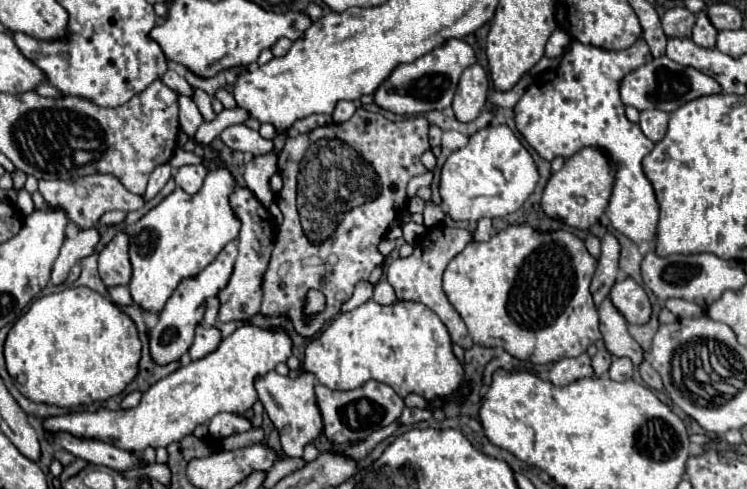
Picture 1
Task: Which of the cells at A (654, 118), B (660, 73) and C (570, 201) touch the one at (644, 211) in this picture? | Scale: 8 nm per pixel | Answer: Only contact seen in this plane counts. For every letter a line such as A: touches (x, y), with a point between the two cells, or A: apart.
A: touches (644, 134)
B: touches (624, 76)
C: touches (609, 162)

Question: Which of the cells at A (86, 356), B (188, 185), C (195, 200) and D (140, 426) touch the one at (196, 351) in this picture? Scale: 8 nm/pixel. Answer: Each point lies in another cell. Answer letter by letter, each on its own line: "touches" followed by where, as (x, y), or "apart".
A: apart
B: apart
C: apart
D: touches (208, 353)

